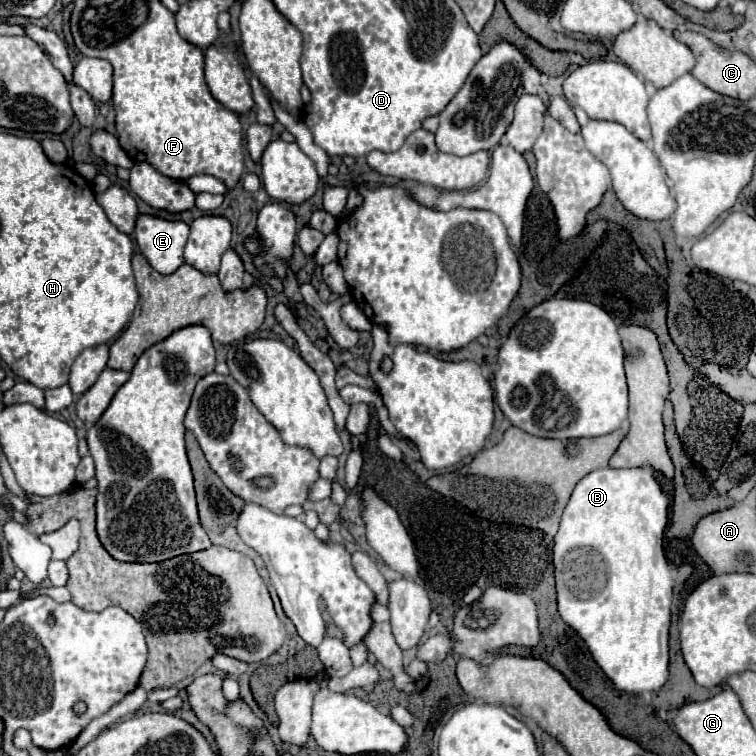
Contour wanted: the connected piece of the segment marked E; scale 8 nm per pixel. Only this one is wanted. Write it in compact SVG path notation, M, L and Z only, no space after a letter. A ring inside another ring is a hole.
M140 215L134 237L140 253L162 275L174 273L184 263L184 245L188 241L188 225L182 221L164 221L152 215Z

